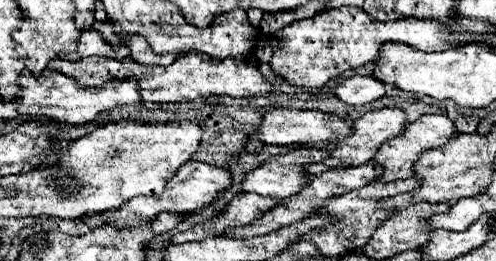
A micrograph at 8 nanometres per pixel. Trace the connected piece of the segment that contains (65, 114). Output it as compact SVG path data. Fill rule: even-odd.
M45 71L43 73L43 81L41 85L35 87L35 91L29 91L29 97L21 99L21 111L23 111L23 119L25 121L33 121L33 119L59 119L65 121L69 127L71 125L83 125L91 119L95 119L95 115L99 115L101 111L113 109L117 105L137 105L141 103L139 97L139 87L135 81L127 79L127 81L107 81L101 89L83 89L75 79L65 77L57 71Z

